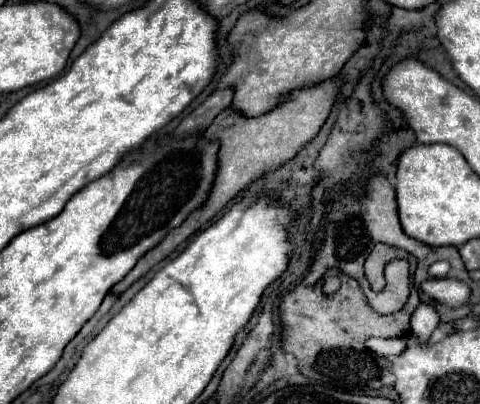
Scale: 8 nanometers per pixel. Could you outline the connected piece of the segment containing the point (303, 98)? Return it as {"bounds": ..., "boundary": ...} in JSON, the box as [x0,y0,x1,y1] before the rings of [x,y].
{"bounds":[111,80,339,294],"boundary":[[[327,80],[321,82],[319,86],[311,86],[307,90],[293,90],[293,94],[283,100],[281,106],[277,106],[275,110],[257,116],[257,118],[245,118],[239,112],[235,112],[233,108],[223,110],[213,124],[203,132],[205,140],[217,140],[219,142],[219,152],[217,152],[217,172],[215,172],[215,180],[213,186],[209,190],[207,202],[193,210],[185,222],[167,232],[167,236],[155,246],[151,248],[147,254],[143,254],[139,258],[139,262],[133,266],[133,270],[111,288],[111,294],[121,294],[125,292],[133,282],[137,282],[143,274],[147,274],[157,262],[161,262],[163,258],[167,258],[181,242],[185,242],[193,232],[197,232],[205,222],[209,222],[229,200],[233,200],[241,190],[249,188],[255,180],[263,178],[267,172],[281,168],[285,162],[289,162],[299,150],[303,150],[303,146],[307,146],[319,132],[319,128],[323,126],[325,118],[331,112],[331,106],[335,102],[339,90],[339,82],[337,80]]]}

